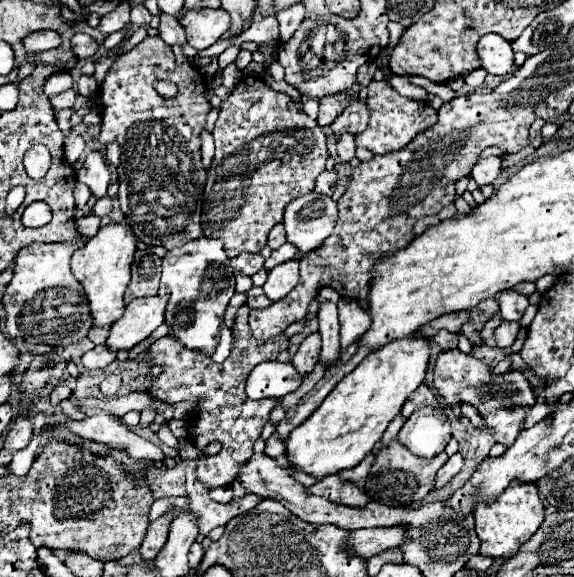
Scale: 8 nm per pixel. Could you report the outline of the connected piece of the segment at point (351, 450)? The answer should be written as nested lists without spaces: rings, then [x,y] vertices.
[[[424,337],[396,339],[370,353],[348,373],[324,403],[298,425],[286,439],[288,465],[316,477],[318,481],[356,467],[382,439],[390,421],[400,413],[404,401],[422,385],[430,359],[430,345]]]

